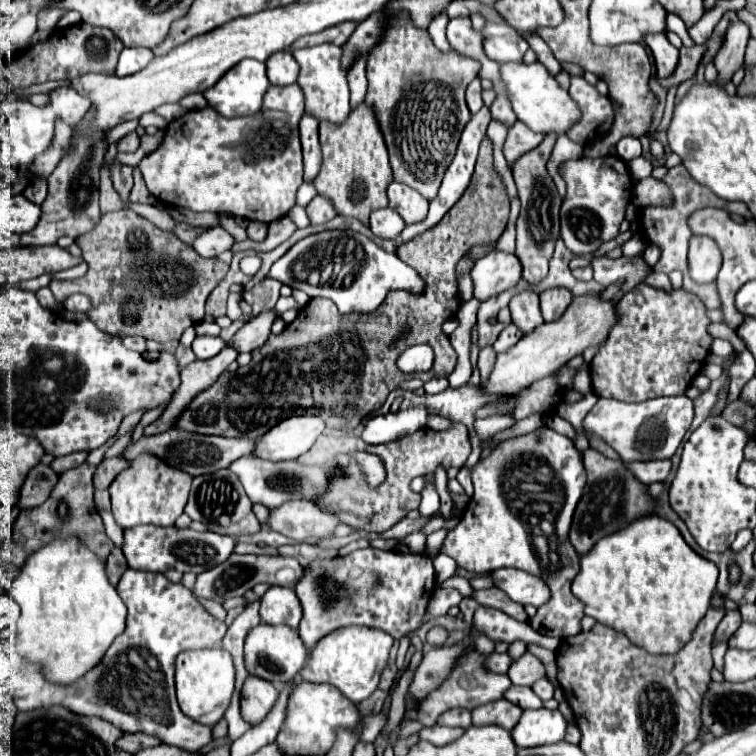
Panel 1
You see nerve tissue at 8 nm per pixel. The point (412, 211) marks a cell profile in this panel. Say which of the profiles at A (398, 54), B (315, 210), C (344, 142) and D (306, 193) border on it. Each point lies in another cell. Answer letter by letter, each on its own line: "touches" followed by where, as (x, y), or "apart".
A: touches (412, 189)
B: apart
C: touches (386, 193)
D: apart

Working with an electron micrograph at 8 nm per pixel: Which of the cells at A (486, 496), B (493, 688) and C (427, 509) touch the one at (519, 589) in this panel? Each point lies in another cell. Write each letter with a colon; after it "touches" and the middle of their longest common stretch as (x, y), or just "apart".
A: touches (530, 573)
B: apart
C: apart

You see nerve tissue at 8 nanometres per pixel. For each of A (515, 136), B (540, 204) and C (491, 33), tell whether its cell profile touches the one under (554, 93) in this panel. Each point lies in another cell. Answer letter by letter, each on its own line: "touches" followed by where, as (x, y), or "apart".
A: touches (530, 127)
B: touches (551, 132)
C: touches (511, 61)

